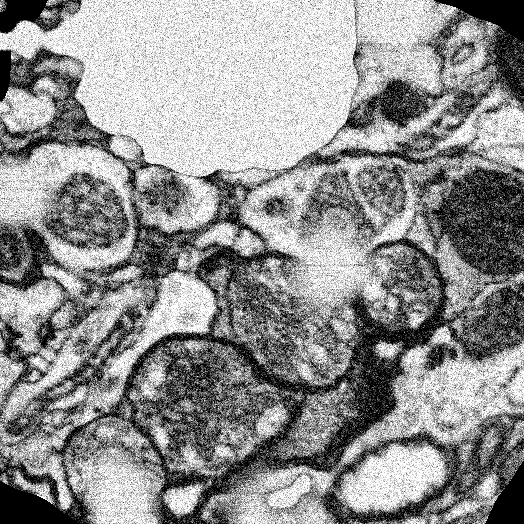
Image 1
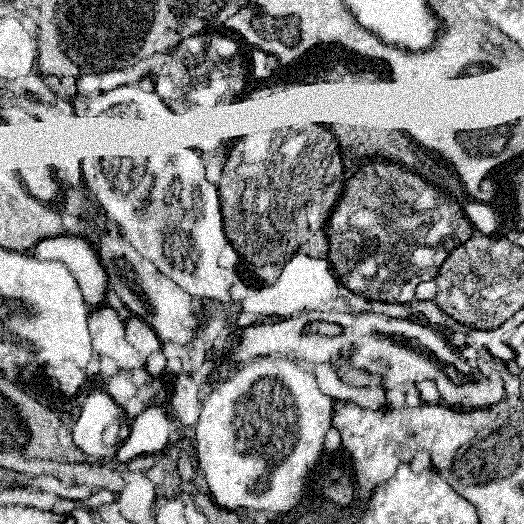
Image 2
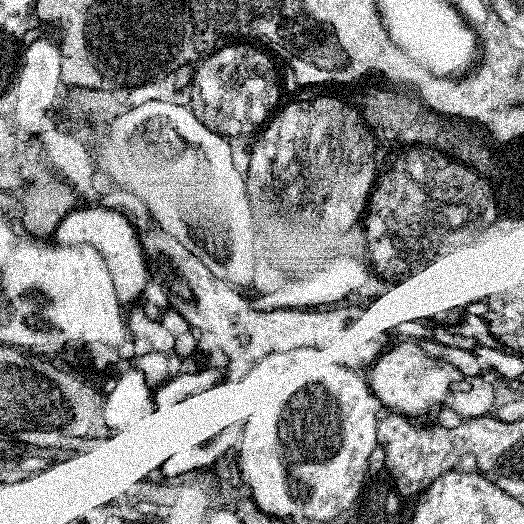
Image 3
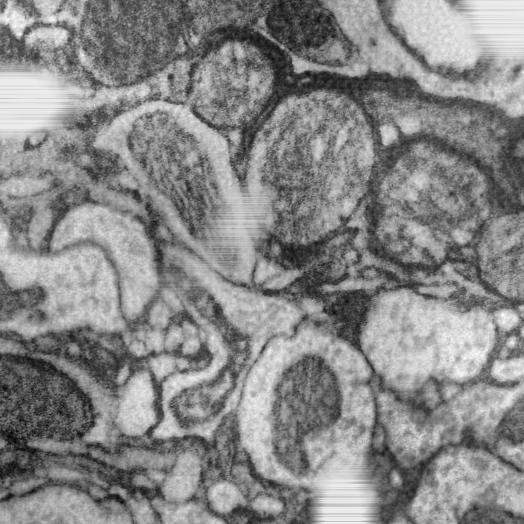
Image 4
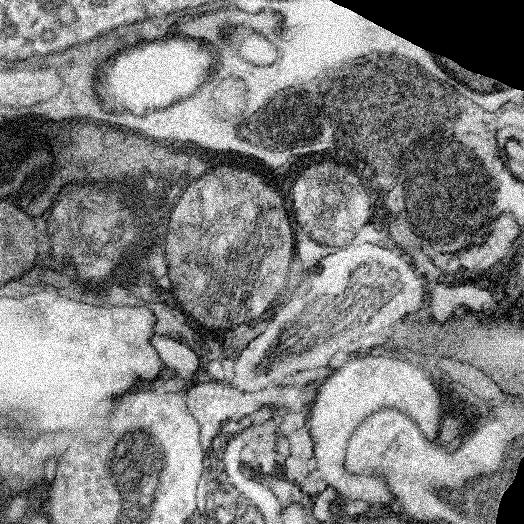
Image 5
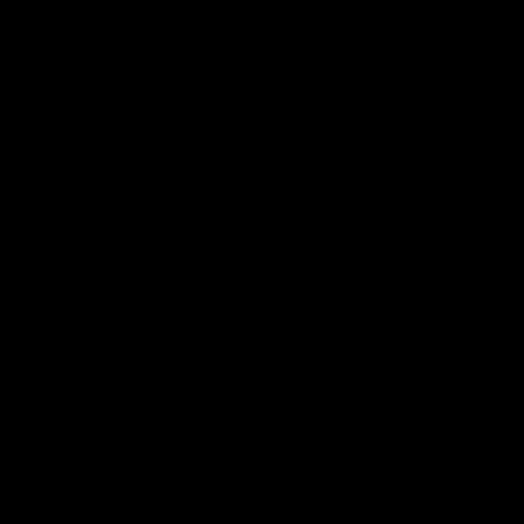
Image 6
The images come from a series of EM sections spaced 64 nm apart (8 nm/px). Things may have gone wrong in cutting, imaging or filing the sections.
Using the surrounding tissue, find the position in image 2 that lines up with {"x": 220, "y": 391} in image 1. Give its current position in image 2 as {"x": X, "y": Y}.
{"x": 372, "y": 222}

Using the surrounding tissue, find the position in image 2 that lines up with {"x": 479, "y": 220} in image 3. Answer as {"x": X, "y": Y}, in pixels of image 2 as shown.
{"x": 450, "y": 240}

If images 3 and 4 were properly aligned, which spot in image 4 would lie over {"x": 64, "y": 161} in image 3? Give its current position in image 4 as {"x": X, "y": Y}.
{"x": 66, "y": 163}

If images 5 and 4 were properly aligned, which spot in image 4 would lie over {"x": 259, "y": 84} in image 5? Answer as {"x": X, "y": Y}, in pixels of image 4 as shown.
{"x": 346, "y": 2}

